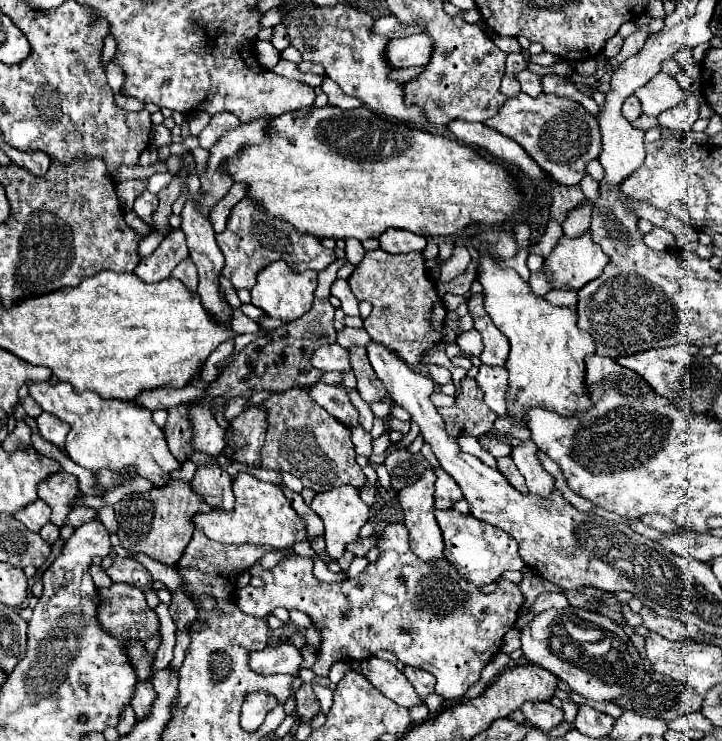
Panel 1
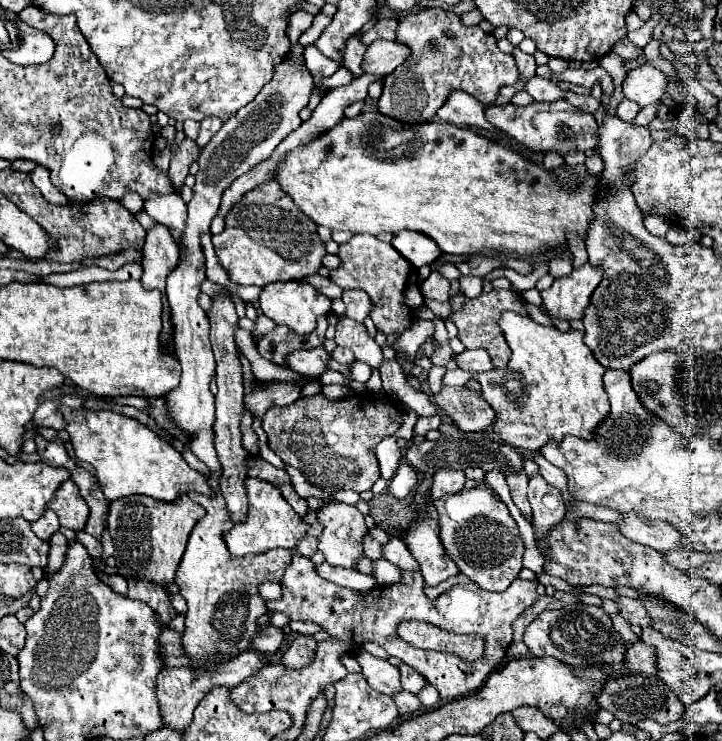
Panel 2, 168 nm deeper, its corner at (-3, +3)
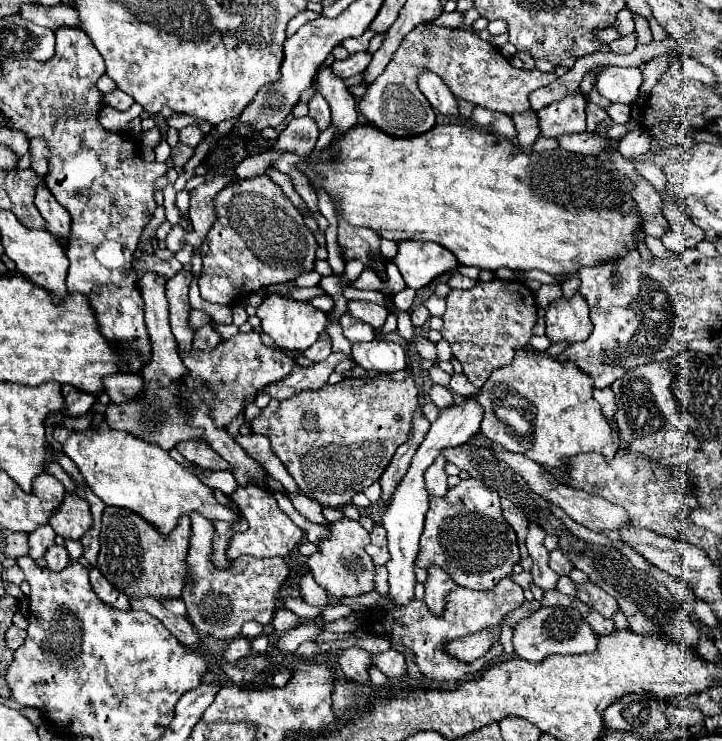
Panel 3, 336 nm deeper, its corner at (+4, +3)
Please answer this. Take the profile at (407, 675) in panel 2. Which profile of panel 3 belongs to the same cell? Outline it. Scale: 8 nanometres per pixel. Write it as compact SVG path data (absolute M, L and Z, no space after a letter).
M389 649L385 653L375 653L371 655L371 663L381 669L389 679L401 679L405 675L405 659L401 653Z

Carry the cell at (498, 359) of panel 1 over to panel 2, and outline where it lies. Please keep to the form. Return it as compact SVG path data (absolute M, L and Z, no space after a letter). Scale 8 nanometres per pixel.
M492 289L490 293L480 293L474 299L466 299L464 307L458 313L452 313L450 319L458 327L458 337L466 345L466 349L484 349L492 357L496 367L504 367L510 359L510 349L506 345L504 333L498 327L498 319L502 311L516 311L516 313L526 313L520 299L512 291L502 291L502 289Z

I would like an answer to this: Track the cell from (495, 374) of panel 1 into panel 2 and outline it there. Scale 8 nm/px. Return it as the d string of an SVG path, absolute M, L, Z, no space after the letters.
M466 349L464 353L460 353L456 357L456 363L464 371L492 371L494 369L492 359L490 359L490 355L486 351L470 351L470 349Z

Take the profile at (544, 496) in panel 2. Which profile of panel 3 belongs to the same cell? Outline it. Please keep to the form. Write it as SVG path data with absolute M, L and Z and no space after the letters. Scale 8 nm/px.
M529 527L527 549L533 559L533 567L531 567L533 583L543 591L549 591L549 589L555 589L559 575L549 567L549 553L543 547L543 539L545 539L545 535L541 535L541 531L537 531L537 527Z

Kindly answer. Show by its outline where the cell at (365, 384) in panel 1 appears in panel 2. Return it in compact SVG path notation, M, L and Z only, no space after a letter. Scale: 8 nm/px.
M348 317L340 319L336 323L336 337L334 341L340 345L340 347L348 347L352 349L356 361L362 361L374 369L378 369L384 361L384 355L382 355L382 349L376 345L376 341L368 335L364 323L358 323L358 321L352 321Z

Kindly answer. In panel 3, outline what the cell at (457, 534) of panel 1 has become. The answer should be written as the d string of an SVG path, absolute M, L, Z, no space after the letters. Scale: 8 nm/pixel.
M465 479L449 489L445 497L429 497L429 511L415 561L417 567L427 569L429 565L437 565L461 587L493 589L499 579L513 571L515 563L519 563L515 531L501 515L497 491L491 491L477 479Z

